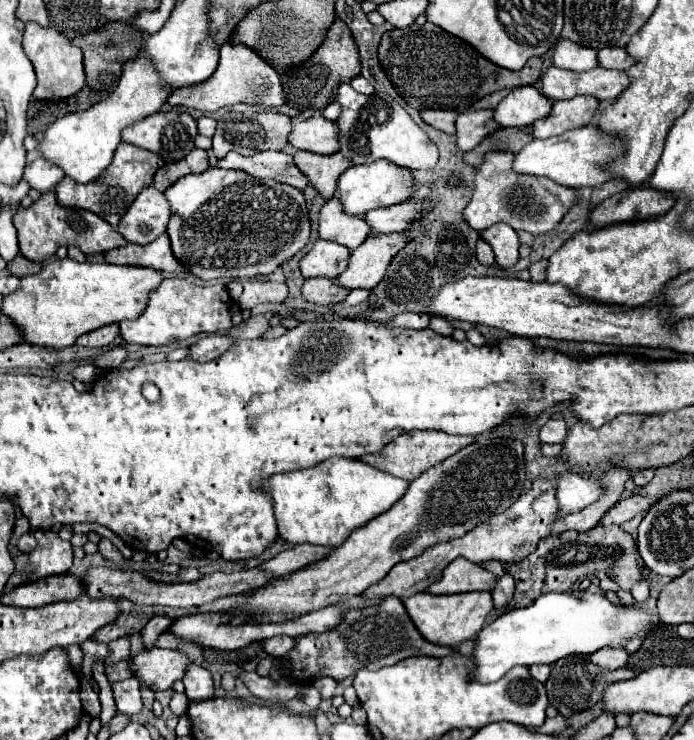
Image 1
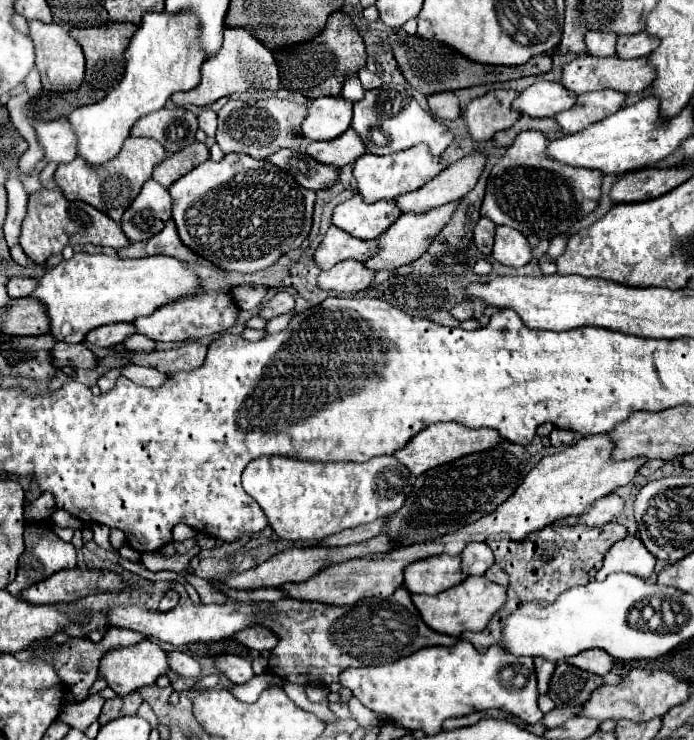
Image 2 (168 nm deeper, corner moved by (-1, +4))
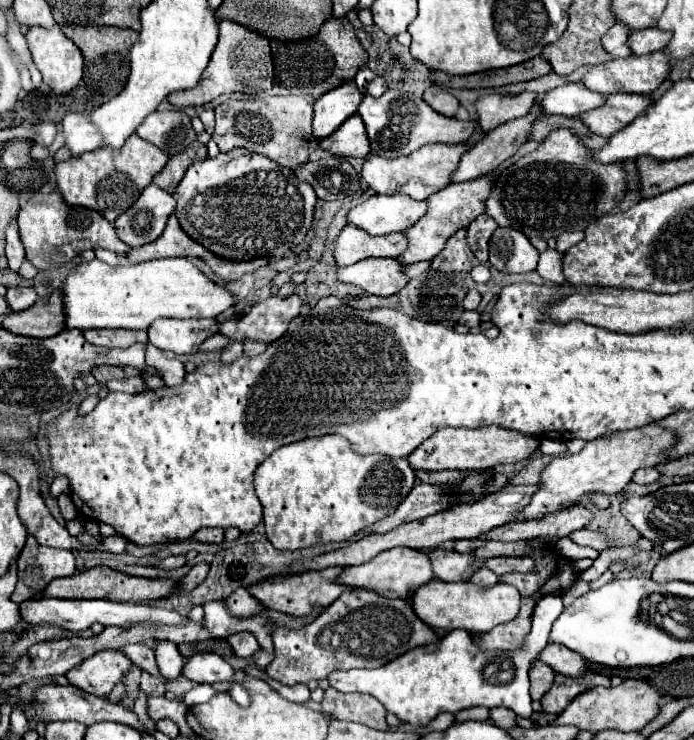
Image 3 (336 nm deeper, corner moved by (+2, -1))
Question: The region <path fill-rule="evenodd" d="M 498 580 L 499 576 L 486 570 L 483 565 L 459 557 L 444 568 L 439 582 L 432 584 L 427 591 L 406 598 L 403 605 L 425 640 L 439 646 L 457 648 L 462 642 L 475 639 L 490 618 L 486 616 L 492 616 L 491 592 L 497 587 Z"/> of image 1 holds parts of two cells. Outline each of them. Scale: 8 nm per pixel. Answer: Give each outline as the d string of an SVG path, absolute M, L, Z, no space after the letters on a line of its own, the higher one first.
M459 557L453 560L442 573L439 582L427 588L434 595L452 595L477 591L493 592L499 576L489 572L483 565Z
M423 591L403 600L403 605L406 613L410 615L412 623L425 640L439 646L453 648L457 648L466 640L475 639L490 618L486 618L486 616L493 614L492 593L485 591L452 595L434 595Z

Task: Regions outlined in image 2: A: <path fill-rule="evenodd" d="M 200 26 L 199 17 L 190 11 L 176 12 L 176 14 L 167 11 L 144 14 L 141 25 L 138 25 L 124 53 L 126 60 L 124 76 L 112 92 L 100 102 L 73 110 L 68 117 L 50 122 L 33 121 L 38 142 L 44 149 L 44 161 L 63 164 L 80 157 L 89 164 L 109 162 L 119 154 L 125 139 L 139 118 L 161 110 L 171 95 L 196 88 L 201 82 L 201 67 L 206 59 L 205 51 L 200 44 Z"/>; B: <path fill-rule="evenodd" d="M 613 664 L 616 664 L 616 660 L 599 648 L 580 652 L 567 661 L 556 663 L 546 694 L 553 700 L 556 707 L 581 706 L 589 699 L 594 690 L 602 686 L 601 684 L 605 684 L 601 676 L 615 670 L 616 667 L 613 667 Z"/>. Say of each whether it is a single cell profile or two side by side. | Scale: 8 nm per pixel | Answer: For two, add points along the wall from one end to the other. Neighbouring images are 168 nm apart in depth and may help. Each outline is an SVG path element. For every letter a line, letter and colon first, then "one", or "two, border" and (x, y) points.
A: two, border (68, 117), (68, 121), (77, 137), (78, 156)
B: two, border (565, 662), (586, 671), (597, 673), (600, 676)

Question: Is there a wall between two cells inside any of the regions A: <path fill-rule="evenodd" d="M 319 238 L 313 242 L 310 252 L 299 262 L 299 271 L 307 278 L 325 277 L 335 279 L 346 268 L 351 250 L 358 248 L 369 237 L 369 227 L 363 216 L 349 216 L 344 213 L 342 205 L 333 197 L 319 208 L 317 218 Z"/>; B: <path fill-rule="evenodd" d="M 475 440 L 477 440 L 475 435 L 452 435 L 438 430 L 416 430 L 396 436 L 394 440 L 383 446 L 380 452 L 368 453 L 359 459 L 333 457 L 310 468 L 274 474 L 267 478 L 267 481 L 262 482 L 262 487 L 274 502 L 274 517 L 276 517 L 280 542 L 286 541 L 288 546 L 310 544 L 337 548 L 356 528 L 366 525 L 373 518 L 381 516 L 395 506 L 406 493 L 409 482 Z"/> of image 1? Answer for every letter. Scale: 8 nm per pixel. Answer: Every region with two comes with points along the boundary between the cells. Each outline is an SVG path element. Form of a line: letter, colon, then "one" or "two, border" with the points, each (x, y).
A: two, border (319, 238), (345, 245), (350, 251)
B: two, border (359, 459), (392, 475), (401, 477), (408, 483)

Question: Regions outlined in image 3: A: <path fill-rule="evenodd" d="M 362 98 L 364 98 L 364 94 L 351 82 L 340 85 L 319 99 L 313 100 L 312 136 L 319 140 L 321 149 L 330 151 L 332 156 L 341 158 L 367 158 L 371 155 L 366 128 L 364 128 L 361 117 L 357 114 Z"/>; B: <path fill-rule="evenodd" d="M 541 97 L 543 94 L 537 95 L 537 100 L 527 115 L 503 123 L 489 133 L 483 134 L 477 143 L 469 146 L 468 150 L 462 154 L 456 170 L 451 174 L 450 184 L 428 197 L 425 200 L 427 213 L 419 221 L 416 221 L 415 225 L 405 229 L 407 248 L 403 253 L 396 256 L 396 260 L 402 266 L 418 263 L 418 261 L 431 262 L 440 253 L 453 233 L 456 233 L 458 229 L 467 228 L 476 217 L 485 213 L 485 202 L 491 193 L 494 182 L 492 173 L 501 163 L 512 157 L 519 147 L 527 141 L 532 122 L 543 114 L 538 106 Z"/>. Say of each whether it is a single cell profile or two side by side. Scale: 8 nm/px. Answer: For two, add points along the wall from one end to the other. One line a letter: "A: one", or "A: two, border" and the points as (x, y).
A: two, border (356, 114), (354, 113), (346, 118), (330, 134), (319, 140)
B: two, border (491, 175), (486, 174), (474, 180), (450, 184)

